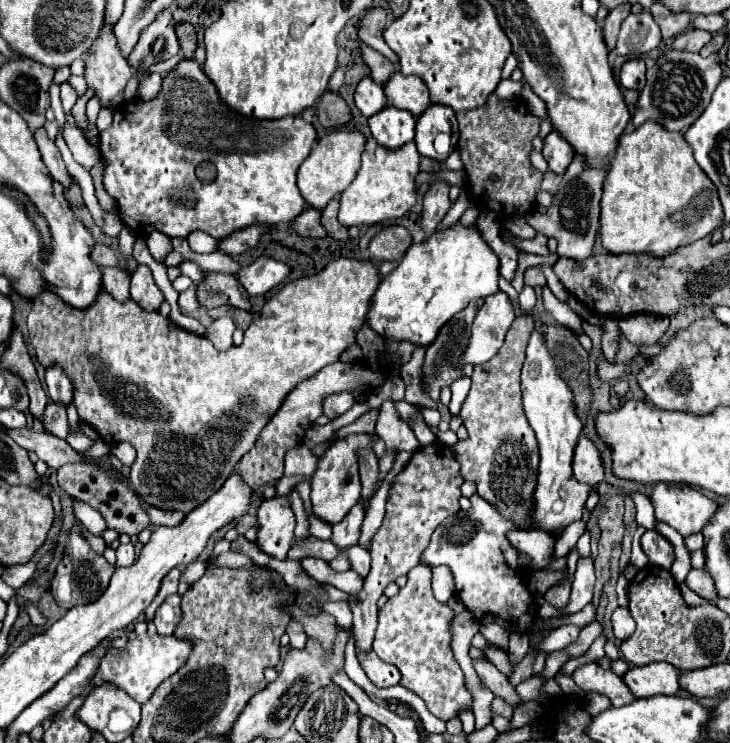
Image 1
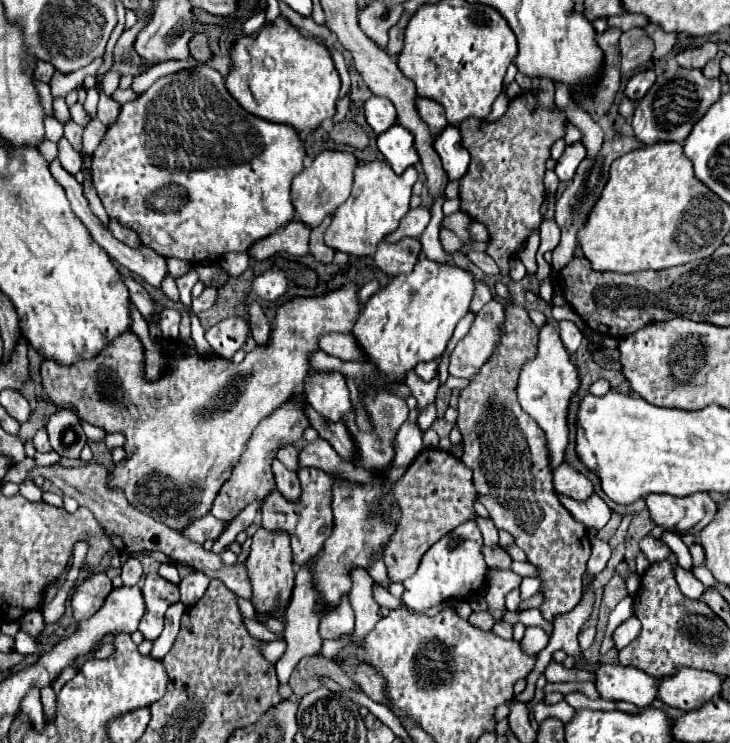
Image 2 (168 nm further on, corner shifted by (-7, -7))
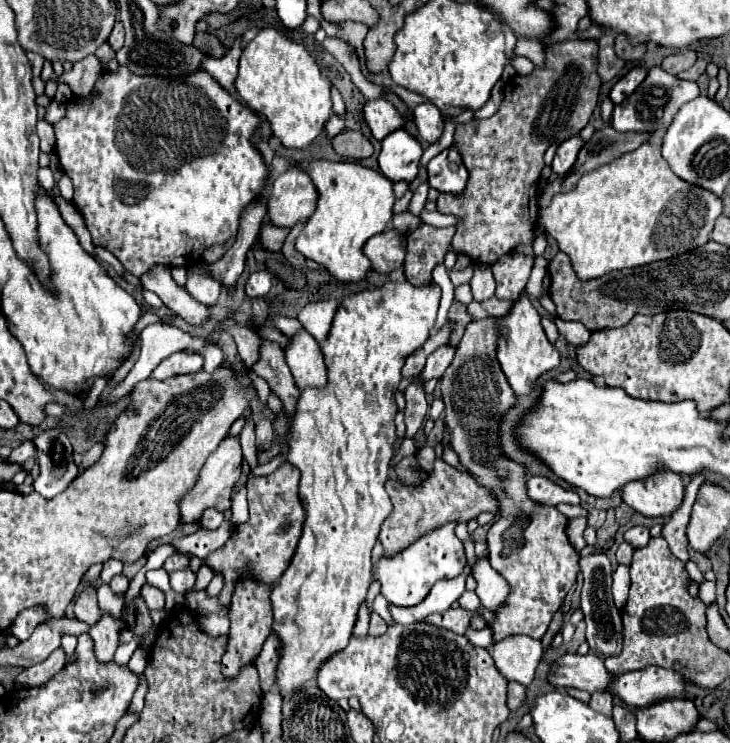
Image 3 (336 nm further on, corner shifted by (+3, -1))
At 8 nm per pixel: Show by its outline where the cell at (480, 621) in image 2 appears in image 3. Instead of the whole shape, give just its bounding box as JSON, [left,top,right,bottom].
[425,608,485,634]

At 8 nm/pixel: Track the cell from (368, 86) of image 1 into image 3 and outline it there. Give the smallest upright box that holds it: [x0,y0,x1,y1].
[363,98,405,140]

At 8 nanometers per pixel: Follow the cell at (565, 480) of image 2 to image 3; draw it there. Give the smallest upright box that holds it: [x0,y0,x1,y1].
[527,476,581,506]

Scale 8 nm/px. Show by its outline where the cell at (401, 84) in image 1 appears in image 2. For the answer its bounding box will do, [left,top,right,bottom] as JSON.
[417,98,449,138]

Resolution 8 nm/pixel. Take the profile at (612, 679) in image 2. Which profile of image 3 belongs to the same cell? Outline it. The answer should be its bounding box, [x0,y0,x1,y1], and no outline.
[549,652,613,694]

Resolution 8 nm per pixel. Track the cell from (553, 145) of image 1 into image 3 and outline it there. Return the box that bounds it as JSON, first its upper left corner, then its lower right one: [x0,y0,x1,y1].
[551,136,583,174]

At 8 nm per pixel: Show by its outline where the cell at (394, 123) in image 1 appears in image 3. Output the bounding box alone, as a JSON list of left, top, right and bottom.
[379,130,423,182]

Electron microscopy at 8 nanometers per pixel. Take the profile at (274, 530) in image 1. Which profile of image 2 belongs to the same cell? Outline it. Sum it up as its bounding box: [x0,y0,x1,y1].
[245,528,295,618]

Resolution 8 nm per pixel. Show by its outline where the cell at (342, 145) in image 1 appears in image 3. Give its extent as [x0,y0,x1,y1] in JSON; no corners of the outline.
[267,166,317,228]

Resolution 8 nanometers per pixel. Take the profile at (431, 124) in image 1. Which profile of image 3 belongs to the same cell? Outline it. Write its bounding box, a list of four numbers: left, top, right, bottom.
[429,146,467,192]

